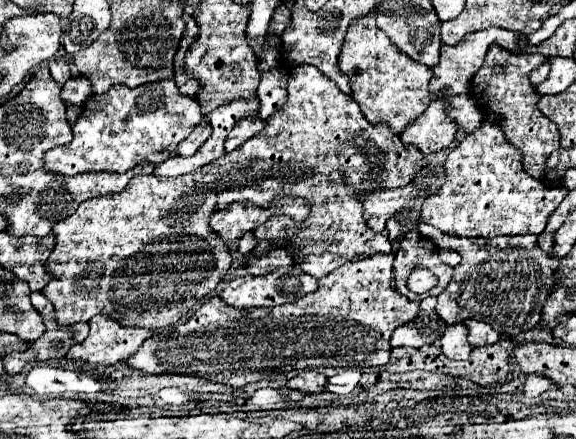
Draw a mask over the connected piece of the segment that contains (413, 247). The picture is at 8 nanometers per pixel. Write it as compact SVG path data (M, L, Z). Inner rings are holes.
M409 228L409 230L401 236L399 248L397 248L397 252L395 252L393 278L395 278L395 288L397 288L399 294L403 294L405 298L409 298L411 302L421 302L423 296L415 296L415 294L409 292L409 288L407 288L407 278L409 278L411 270L415 270L415 268L427 268L427 270L431 270L431 272L437 276L437 280L439 280L439 284L437 284L431 292L427 292L427 294L423 294L423 296L437 296L437 294L441 294L441 292L447 288L447 284L449 284L449 280L451 280L451 276L453 276L453 268L449 268L447 264L443 264L443 262L439 260L437 246L435 246L431 240L423 238L423 236L419 234L419 230Z

